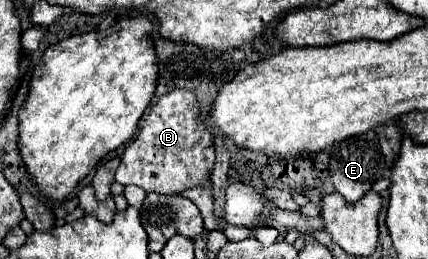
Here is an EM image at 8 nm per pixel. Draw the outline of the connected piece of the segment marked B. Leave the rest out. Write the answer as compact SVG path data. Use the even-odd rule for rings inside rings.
M174 89L162 95L144 119L138 135L126 145L116 181L122 185L138 185L154 193L182 193L204 179L210 181L214 167L214 141L210 129L198 119L200 105L192 91Z

